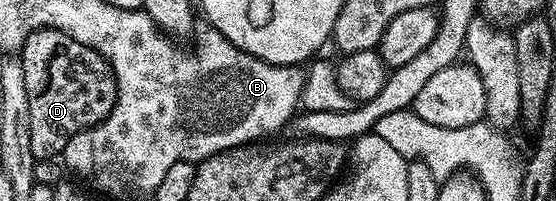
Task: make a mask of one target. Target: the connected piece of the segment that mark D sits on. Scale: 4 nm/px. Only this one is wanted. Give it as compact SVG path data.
M42 27L26 38L20 49L20 58L24 69L24 89L28 89L28 133L32 133L32 153L35 160L61 156L72 136L85 127L104 122L112 113L118 96L114 70L105 57L88 45L72 41L72 37L54 27Z

